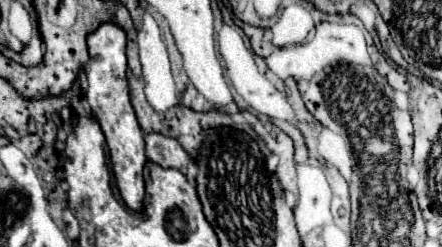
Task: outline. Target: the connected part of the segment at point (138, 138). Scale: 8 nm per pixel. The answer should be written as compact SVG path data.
M103 23L95 33L87 37L89 45L89 65L85 69L89 89L85 99L93 109L93 117L101 125L101 131L109 145L111 167L115 175L115 185L119 189L121 199L133 211L143 211L143 197L145 197L145 183L143 183L143 167L147 163L145 155L145 141L143 131L137 123L135 111L129 101L129 85L127 85L127 57L125 57L125 31L115 23Z

